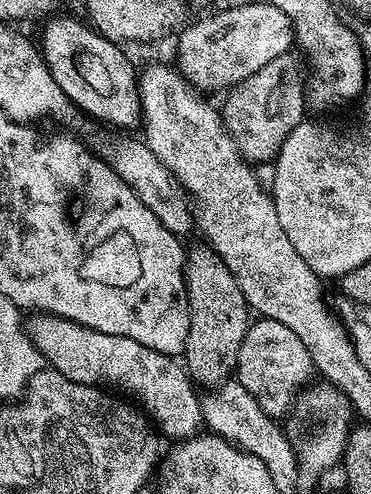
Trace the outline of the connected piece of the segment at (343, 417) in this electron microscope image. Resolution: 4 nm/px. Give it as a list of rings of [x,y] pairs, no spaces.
[[[313,383],[296,398],[295,404],[284,422],[283,428],[297,457],[302,478],[317,477],[324,469],[340,462],[345,456],[345,444],[355,421],[353,406],[335,386]]]

